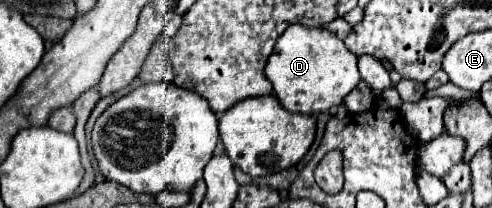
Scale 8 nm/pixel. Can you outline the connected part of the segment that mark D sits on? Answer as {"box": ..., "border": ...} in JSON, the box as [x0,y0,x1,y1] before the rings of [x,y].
{"box":[266,24,360,114],"border":[[[294,24],[294,26],[288,26],[284,30],[284,34],[276,40],[274,52],[270,54],[268,64],[266,64],[266,76],[270,78],[270,82],[274,86],[276,98],[288,112],[318,114],[318,112],[330,110],[332,106],[342,104],[344,96],[356,88],[356,84],[360,82],[356,62],[358,62],[358,58],[344,46],[344,42],[338,36],[334,36],[332,32],[328,32],[326,28],[308,28],[302,24]]]}

